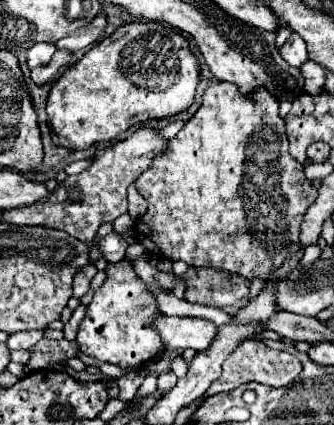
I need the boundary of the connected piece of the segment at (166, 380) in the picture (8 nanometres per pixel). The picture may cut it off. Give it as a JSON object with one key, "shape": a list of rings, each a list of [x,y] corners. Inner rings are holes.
{"shape":[[[172,371],[162,373],[157,379],[157,390],[162,396],[169,392],[177,383],[177,377]]]}

